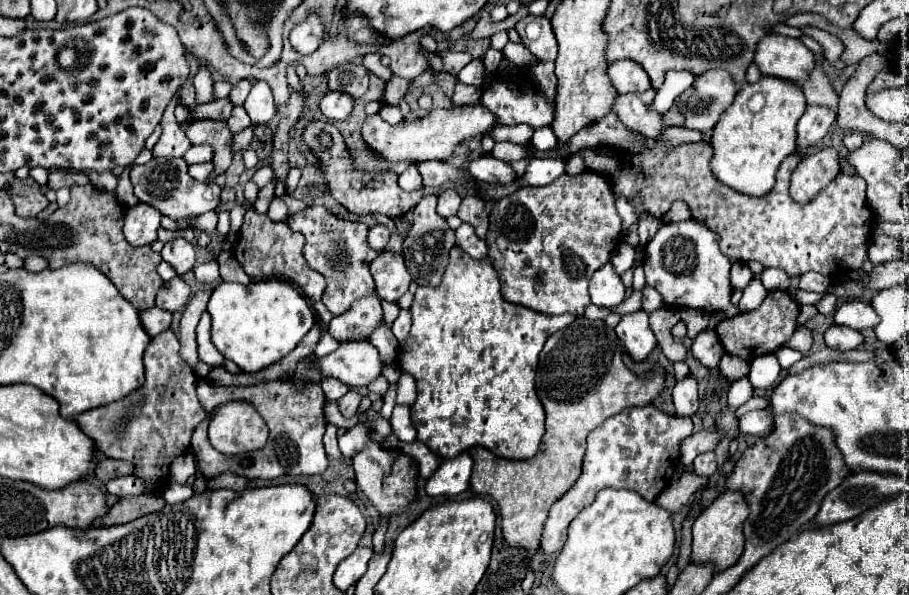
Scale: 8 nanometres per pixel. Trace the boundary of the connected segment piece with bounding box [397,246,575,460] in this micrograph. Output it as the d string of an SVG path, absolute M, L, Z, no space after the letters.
M459 246L449 254L449 266L443 282L437 288L417 288L411 304L413 324L409 338L399 350L397 366L417 382L417 402L413 406L413 426L417 440L423 442L433 454L453 458L473 446L493 450L497 456L527 460L537 454L541 436L545 432L545 410L535 392L535 370L539 352L545 340L557 330L569 326L575 316L545 316L525 306L509 304L499 292L499 276L489 258L469 258Z

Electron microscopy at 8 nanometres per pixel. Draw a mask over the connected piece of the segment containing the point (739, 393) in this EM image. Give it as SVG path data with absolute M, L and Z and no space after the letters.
M741 378L741 380L735 380L729 388L729 398L727 398L727 404L731 410L737 410L743 402L747 402L749 398L753 396L753 386L749 382L749 378Z

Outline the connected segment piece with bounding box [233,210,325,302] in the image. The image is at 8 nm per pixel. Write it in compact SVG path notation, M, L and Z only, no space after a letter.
M249 210L245 214L245 222L241 226L239 240L235 244L233 254L249 278L253 280L285 278L285 282L291 282L301 292L305 292L307 298L319 302L325 290L325 278L307 266L303 256L303 244L305 238L299 232L293 232L285 222L275 224L269 220L267 214L257 214L255 210Z

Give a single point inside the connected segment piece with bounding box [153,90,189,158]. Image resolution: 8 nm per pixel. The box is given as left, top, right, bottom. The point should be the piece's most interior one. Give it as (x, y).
(172, 142)

